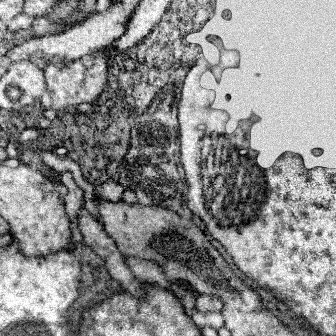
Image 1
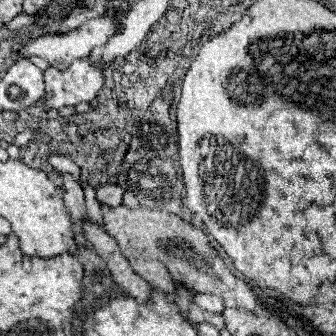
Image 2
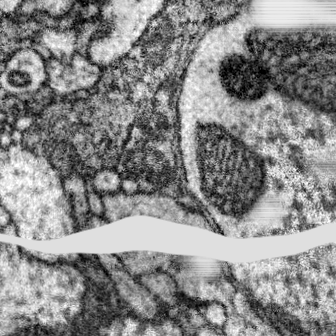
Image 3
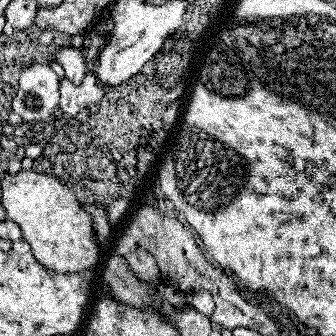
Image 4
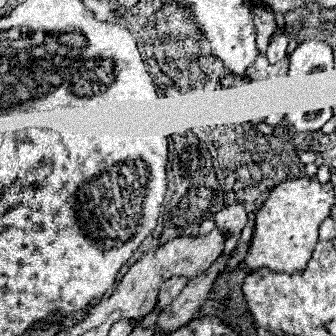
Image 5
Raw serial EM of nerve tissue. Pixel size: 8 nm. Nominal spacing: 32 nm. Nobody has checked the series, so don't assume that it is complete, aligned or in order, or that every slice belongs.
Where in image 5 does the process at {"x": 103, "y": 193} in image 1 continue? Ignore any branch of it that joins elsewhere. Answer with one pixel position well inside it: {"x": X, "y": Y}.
{"x": 232, "y": 219}

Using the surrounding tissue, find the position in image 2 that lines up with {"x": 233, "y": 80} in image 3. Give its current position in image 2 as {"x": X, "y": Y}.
{"x": 233, "y": 88}

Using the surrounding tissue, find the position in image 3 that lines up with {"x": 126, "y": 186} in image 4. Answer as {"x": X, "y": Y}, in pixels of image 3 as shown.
{"x": 111, "y": 160}

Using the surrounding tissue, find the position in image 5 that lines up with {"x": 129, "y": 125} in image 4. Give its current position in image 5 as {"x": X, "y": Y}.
{"x": 215, "y": 138}

